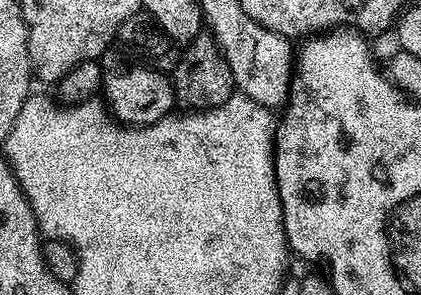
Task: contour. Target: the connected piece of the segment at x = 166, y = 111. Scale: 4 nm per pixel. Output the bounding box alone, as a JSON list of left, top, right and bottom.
[99,47,175,127]

